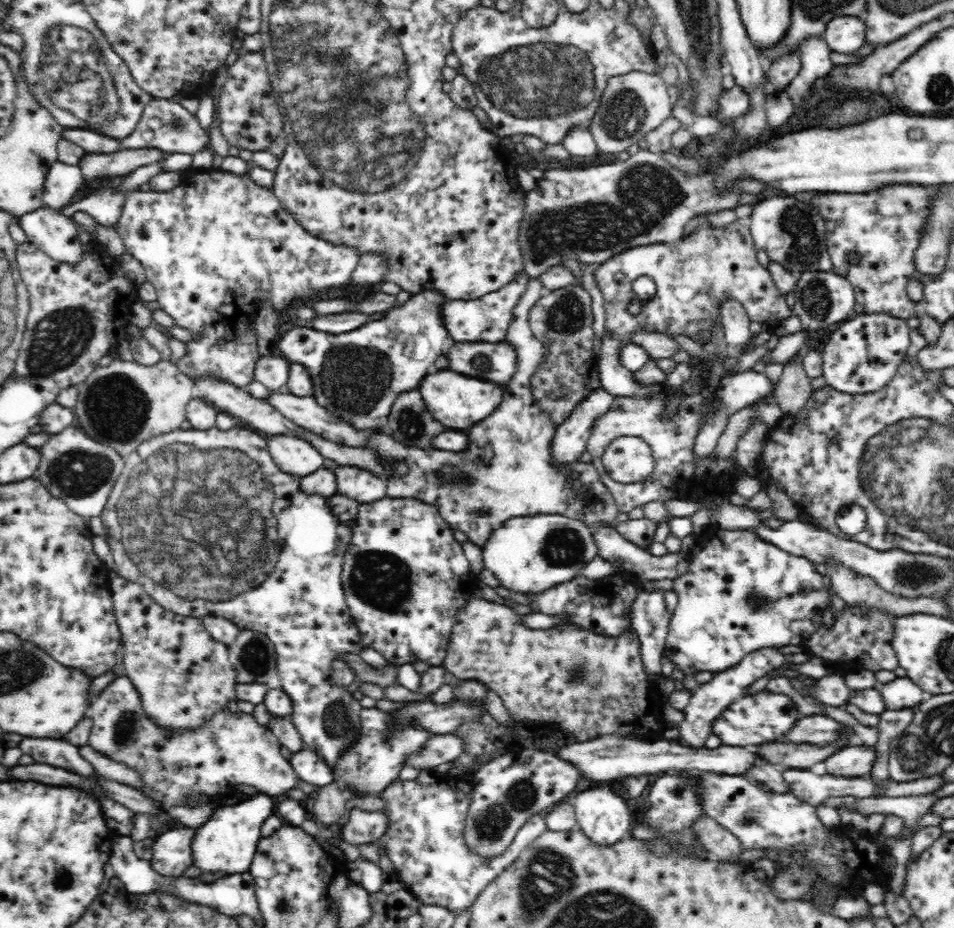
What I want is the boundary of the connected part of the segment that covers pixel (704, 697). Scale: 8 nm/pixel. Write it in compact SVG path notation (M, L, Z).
M762 648L759 651L747 654L738 664L732 665L730 668L713 673L713 678L706 683L702 683L694 693L691 693L688 705L684 708L684 720L680 724L679 738L684 744L694 749L704 748L704 743L708 735L712 734L711 724L716 720L724 709L733 703L740 694L745 694L746 688L756 682L758 678L762 678L770 670L780 669L786 662L786 658L780 653L779 648Z

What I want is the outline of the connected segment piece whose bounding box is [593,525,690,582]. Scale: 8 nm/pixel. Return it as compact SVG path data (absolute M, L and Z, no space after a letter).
M596 526L593 528L598 555L610 562L619 562L622 570L636 574L642 582L652 580L664 580L678 578L688 570L690 557L688 554L678 551L677 553L666 553L663 556L654 556L646 549L640 548L636 543L626 540L613 526Z

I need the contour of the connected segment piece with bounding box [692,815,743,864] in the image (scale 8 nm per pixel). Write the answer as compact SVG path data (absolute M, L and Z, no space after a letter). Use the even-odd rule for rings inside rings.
M708 817L696 819L692 823L692 831L698 835L699 842L707 848L707 859L718 862L736 864L743 849L732 832L721 826L716 820Z

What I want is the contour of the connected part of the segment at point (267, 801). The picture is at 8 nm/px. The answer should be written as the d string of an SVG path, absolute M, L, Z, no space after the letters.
M256 794L250 796L244 802L238 802L234 806L222 806L218 808L206 824L196 829L195 840L192 842L195 866L206 873L226 871L229 874L242 874L249 872L251 863L255 859L264 822L274 814L274 800L272 796Z

